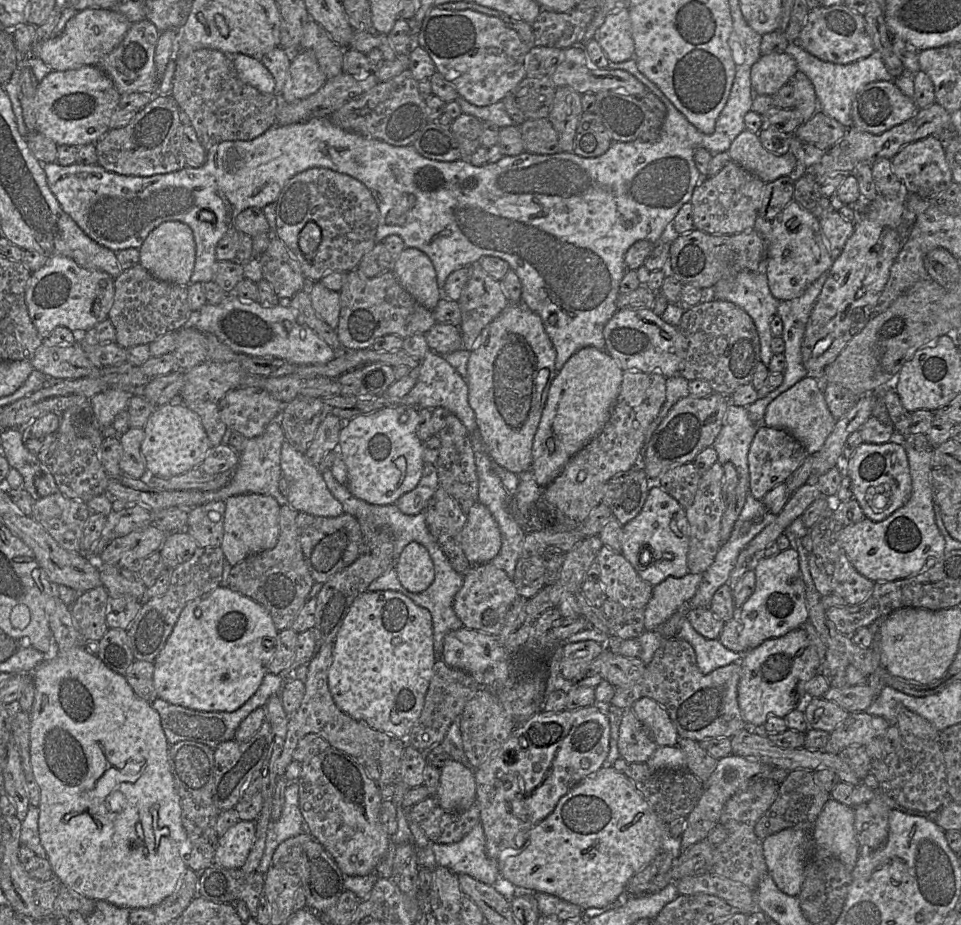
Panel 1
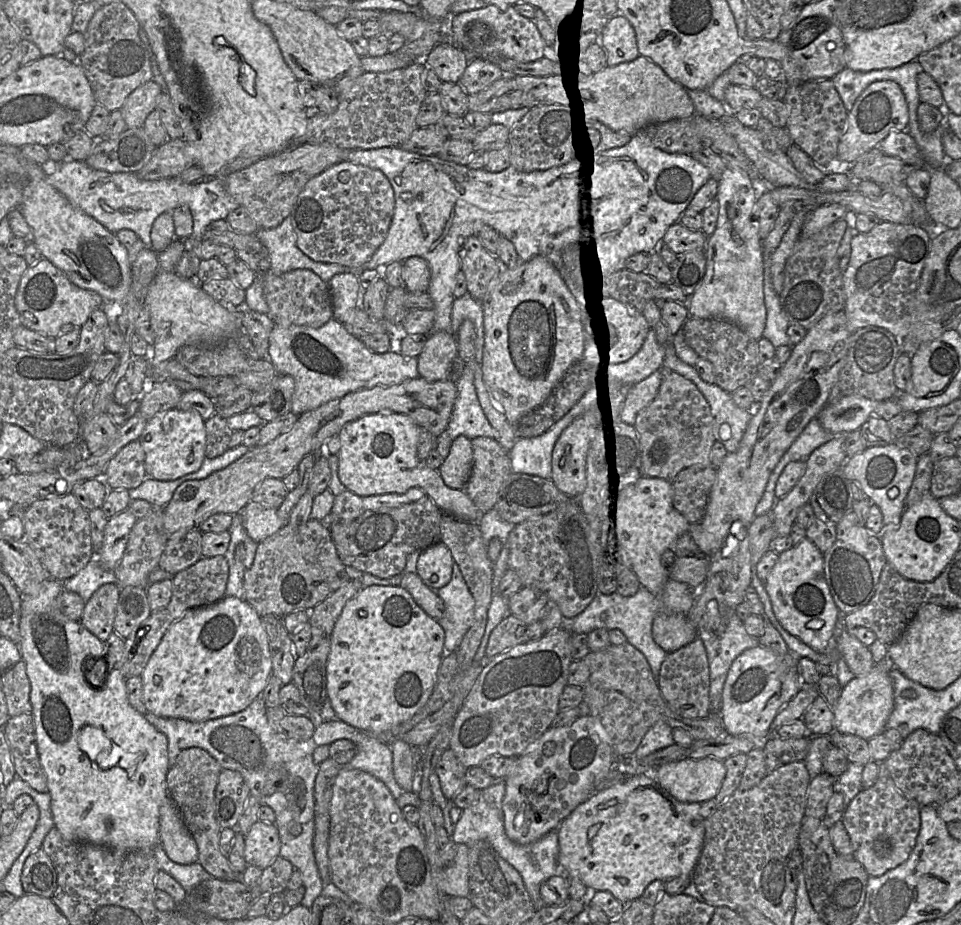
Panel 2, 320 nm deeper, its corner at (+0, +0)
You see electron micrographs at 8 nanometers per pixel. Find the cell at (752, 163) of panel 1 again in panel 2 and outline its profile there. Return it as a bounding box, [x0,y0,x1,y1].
[838,80,908,162]

